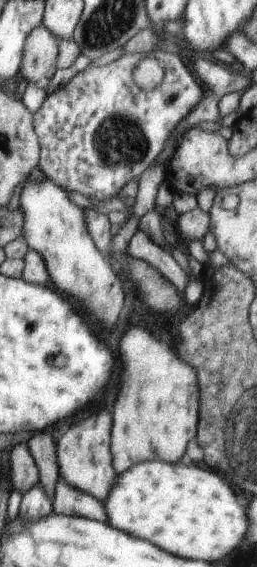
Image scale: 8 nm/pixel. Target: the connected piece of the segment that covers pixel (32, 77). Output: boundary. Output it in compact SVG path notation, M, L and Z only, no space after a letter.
M37 25L26 38L18 73L28 85L46 89L57 70L59 43L47 27Z

